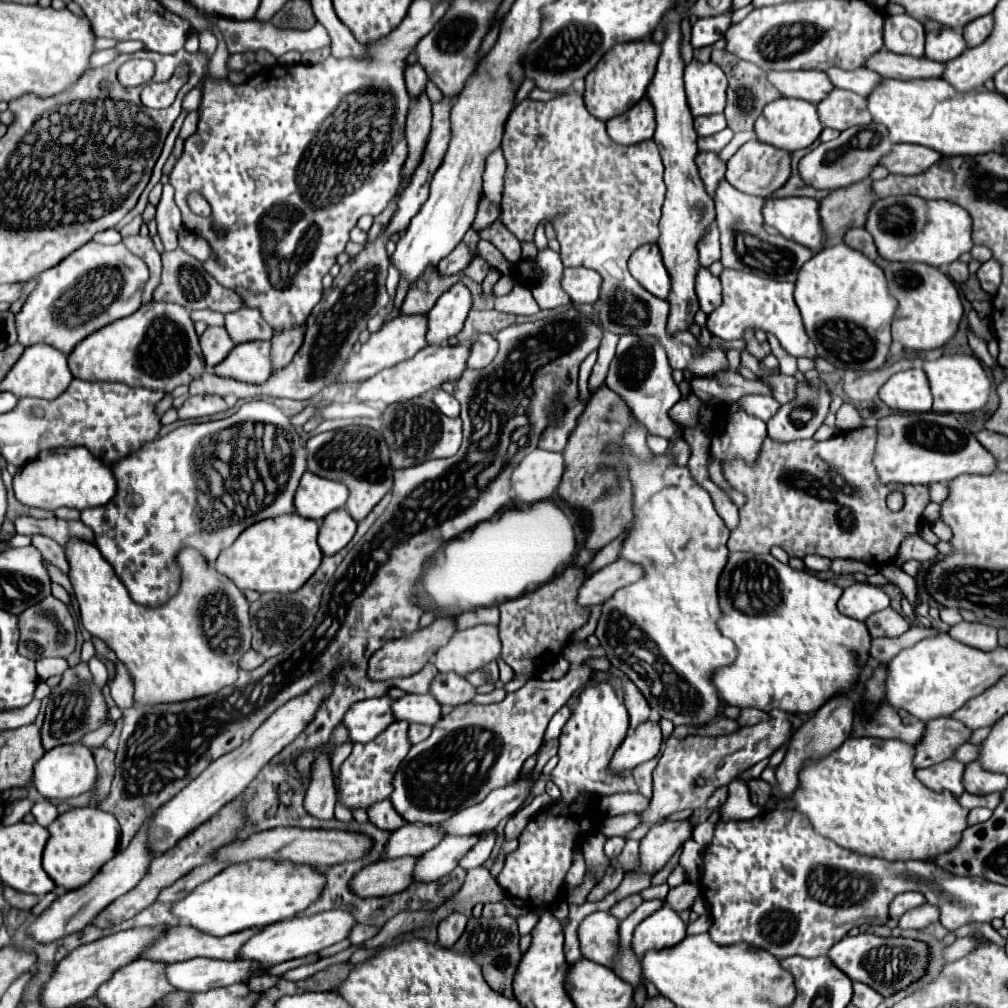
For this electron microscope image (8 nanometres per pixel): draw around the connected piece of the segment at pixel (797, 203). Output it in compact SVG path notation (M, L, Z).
M780 198L766 200L764 222L776 228L784 238L794 240L812 252L826 244L826 232L820 220L820 202L814 198Z

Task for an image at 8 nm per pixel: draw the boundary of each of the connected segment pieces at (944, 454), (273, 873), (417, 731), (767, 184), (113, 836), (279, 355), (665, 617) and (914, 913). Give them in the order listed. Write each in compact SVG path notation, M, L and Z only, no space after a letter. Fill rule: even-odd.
M898 412L880 418L872 464L882 484L946 484L960 474L994 472L994 458L990 458L990 454L978 446L974 434L952 414L938 412Z
M246 862L242 866L228 866L222 872L218 872L208 882L202 882L192 892L188 892L182 900L172 904L172 914L182 922L188 924L204 934L210 936L226 936L240 932L244 928L262 928L268 924L274 924L278 920L294 918L298 912L306 910L314 898L322 892L322 874L318 874L312 866L292 866L292 862Z
M410 724L410 742L412 744L418 744L422 740L426 740L432 732L432 726L426 726L426 724Z
M750 140L744 146L740 146L738 152L728 160L726 180L744 194L768 198L772 192L782 188L788 178L790 178L790 152L758 140Z
M96 806L70 808L48 826L48 832L50 838L44 848L44 870L58 886L66 890L88 884L98 874L98 870L116 856L118 850L118 820L114 814L108 814Z
M304 324L276 330L272 338L272 346L274 346L274 366L272 368L276 370L276 368L286 366L286 362L290 362L290 358L294 358L294 354L298 352L302 340L304 340Z
M608 444L604 454L618 456L618 462L626 468L632 482L634 518L626 530L620 558L640 564L644 578L620 588L602 604L596 638L606 650L610 664L638 686L650 708L662 718L672 720L674 726L712 722L720 708L720 698L712 684L712 672L720 666L728 666L728 662L736 658L734 642L724 638L716 628L716 620L720 618L716 592L718 574L728 558L726 542L730 530L718 516L710 494L692 480L688 466L678 466L672 462L672 454L666 452L652 456L650 460L642 460L626 444Z
M922 904L910 912L906 912L902 918L900 918L900 928L902 930L924 930L928 928L930 924L938 922L940 920L940 910L938 906L932 906L932 904Z

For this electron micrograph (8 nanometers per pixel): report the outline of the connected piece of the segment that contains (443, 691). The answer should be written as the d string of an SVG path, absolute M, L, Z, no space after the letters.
M448 672L448 674L438 674L432 684L430 684L430 694L440 702L448 706L458 706L466 704L474 698L476 688L462 676Z

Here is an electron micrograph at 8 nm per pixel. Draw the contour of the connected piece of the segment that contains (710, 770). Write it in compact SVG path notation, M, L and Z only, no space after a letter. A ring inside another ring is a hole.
M788 718L764 720L722 736L686 736L682 740L670 738L654 768L654 794L650 798L650 806L640 814L640 824L658 826L672 812L702 808L716 788L730 784L738 778L738 774L752 768L756 762L770 758L770 754L774 754L778 746L790 742L790 738L792 722Z

